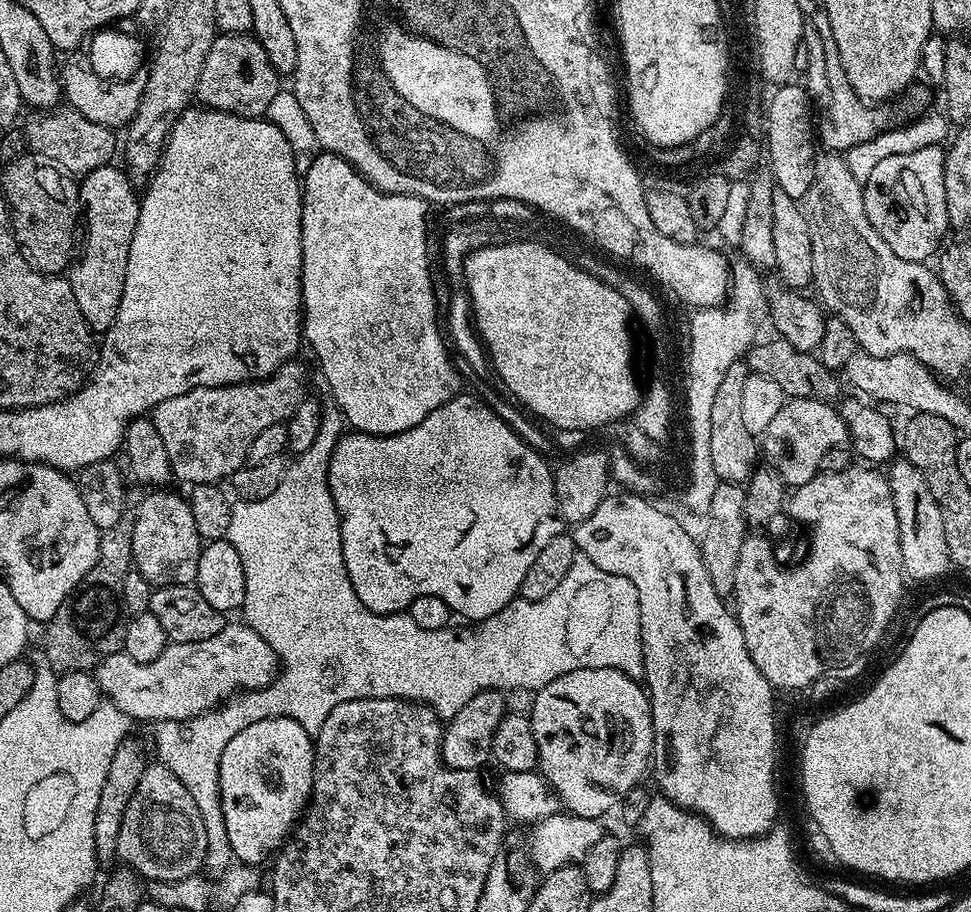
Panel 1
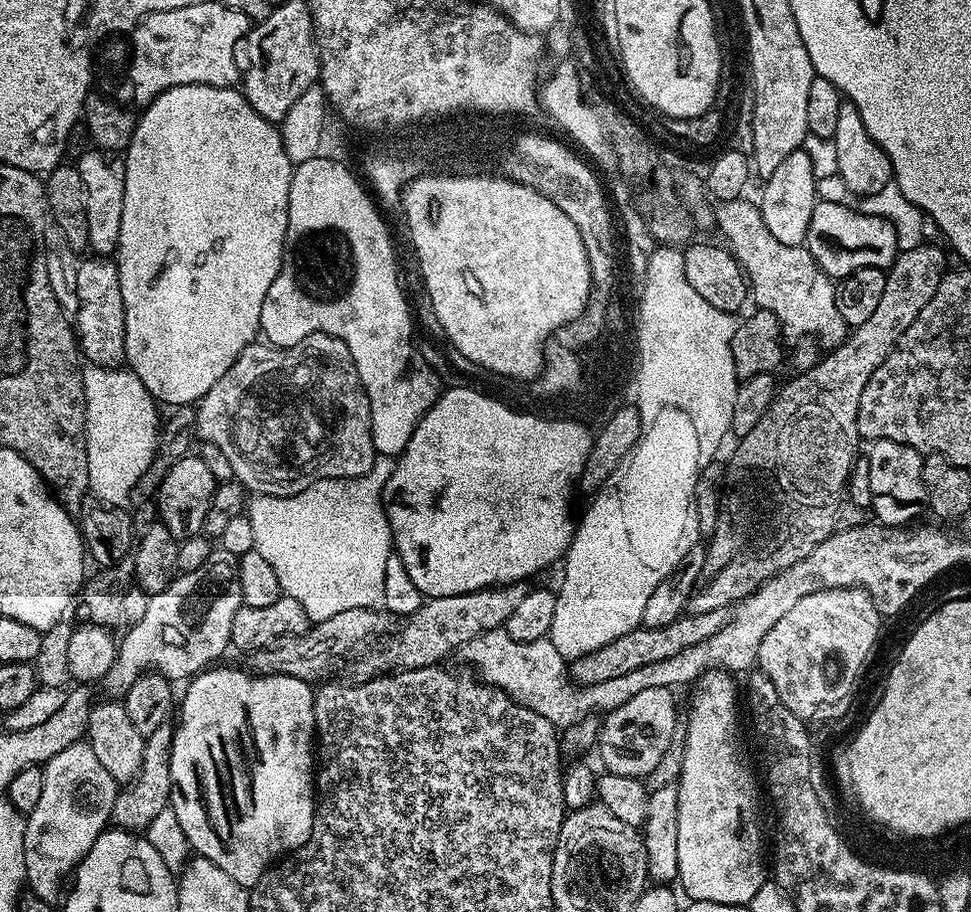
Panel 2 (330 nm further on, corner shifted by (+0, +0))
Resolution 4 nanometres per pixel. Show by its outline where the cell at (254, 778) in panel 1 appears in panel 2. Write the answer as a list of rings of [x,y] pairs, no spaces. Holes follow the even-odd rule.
[[[212,666],[207,670],[191,677],[187,681],[188,689],[184,692],[184,697],[178,700],[178,716],[180,712],[180,721],[175,721],[174,731],[172,733],[172,749],[170,750],[170,782],[172,783],[172,798],[170,807],[174,810],[174,814],[178,814],[178,823],[182,825],[182,830],[188,839],[189,849],[197,856],[205,856],[210,862],[214,862],[214,866],[218,866],[218,870],[226,870],[226,874],[230,874],[230,878],[234,878],[234,882],[238,882],[243,888],[251,889],[258,882],[258,878],[262,878],[262,874],[273,867],[281,858],[287,857],[289,854],[301,848],[302,845],[310,838],[312,827],[314,826],[314,818],[316,817],[316,798],[314,795],[314,733],[316,731],[316,719],[314,718],[314,710],[312,702],[314,699],[314,688],[307,680],[299,680],[298,678],[290,678],[289,676],[257,676],[251,671],[243,670],[239,672],[236,668],[220,668],[221,666]]]

